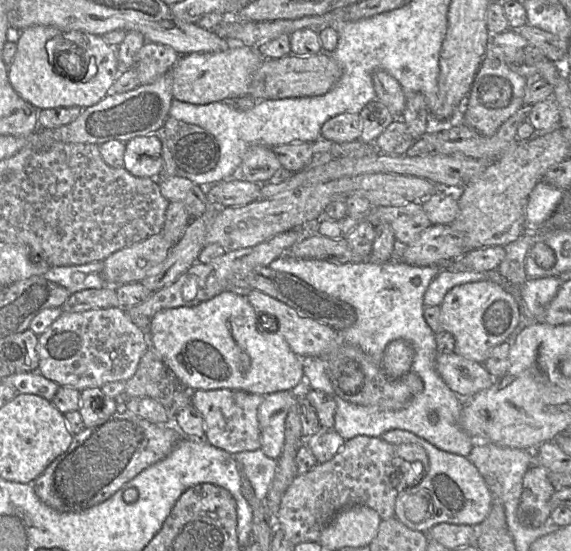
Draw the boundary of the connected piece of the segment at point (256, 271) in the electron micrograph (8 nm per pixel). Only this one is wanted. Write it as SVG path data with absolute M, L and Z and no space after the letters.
M257 266L241 276L241 279L250 284L253 289L261 291L293 308L300 315L325 324L336 331L343 331L356 323L357 313L353 306L315 289L292 274L274 270L270 266Z

